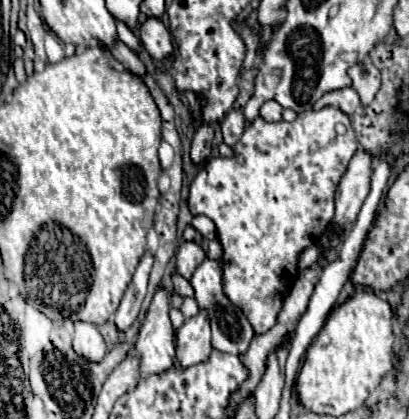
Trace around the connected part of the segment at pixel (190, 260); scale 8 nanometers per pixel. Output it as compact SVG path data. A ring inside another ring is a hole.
M183 242L177 250L177 262L175 262L175 270L183 276L183 278L191 278L193 270L205 260L205 250L195 244L195 242Z

